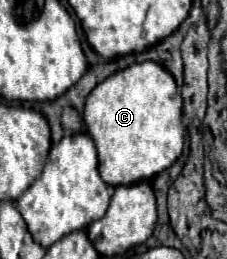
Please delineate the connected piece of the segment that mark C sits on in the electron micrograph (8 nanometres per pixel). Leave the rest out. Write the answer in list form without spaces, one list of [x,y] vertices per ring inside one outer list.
[[[154,61],[134,63],[96,85],[86,99],[84,123],[96,143],[100,177],[112,187],[152,181],[182,153],[182,95],[174,77]]]

